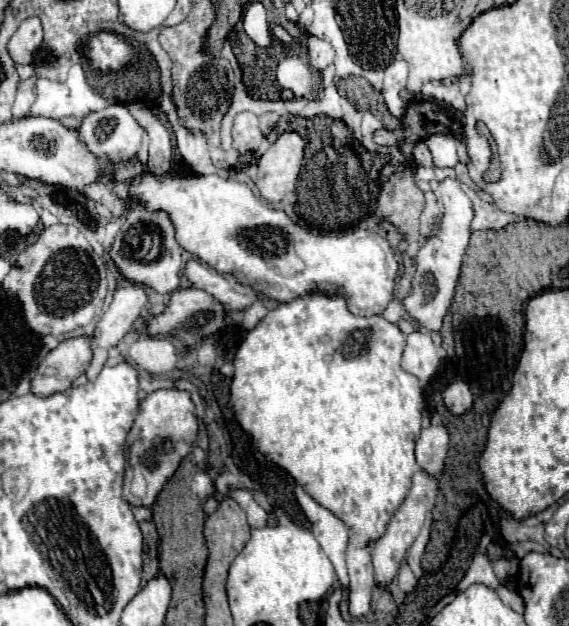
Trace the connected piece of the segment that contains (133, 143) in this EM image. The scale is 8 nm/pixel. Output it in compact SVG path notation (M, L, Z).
M110 106L106 110L92 112L78 128L80 142L96 156L96 160L104 162L126 162L136 158L142 144L144 128L134 120L134 116L124 106Z

